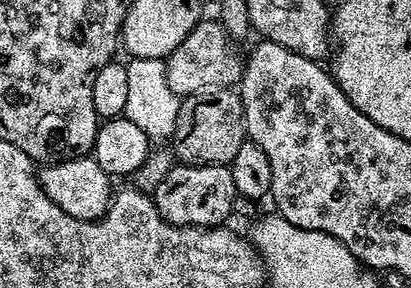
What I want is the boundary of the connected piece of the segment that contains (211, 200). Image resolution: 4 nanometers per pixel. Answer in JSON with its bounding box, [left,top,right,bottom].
[152,164,238,228]

